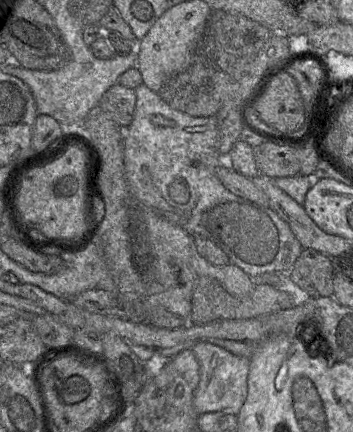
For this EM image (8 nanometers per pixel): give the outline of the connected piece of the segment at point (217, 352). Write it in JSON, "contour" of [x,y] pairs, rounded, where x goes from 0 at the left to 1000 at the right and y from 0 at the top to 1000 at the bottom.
{"contour":[[[561,792],[541,808],[567,845],[567,877],[547,917],[552,951],[564,961],[629,951],[671,963],[703,912],[705,829],[671,824],[595,792]]]}

